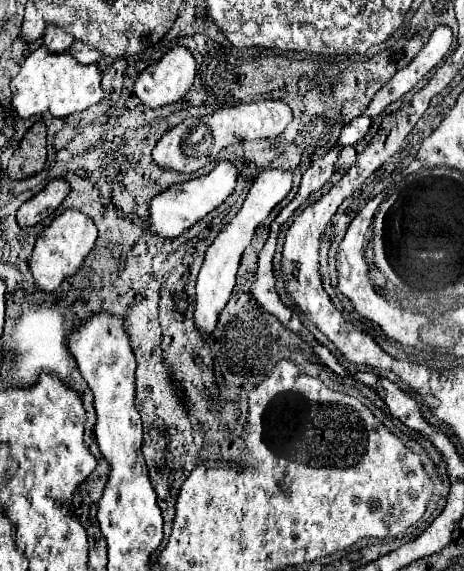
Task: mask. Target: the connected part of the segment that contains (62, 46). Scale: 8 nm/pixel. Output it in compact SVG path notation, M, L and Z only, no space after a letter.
M48 26L44 32L44 38L42 38L42 46L52 54L66 52L72 46L72 42L74 40L70 40L70 36L66 32L58 30L56 26Z

